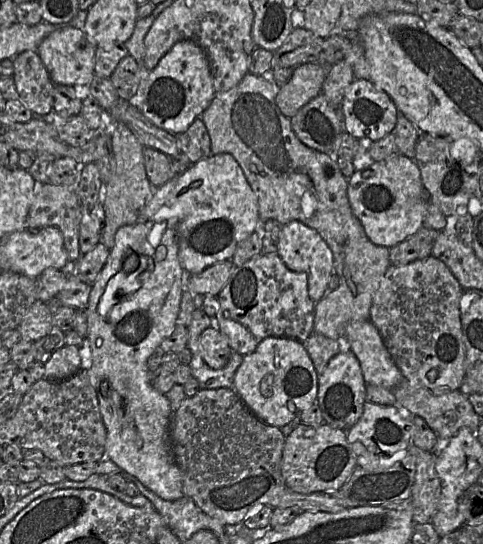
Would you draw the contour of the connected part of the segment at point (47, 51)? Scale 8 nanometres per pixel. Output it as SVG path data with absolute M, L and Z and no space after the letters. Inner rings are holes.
M58 27L42 40L37 53L54 85L90 86L94 78L95 49L87 35L77 27Z

